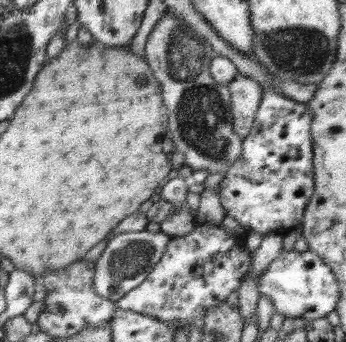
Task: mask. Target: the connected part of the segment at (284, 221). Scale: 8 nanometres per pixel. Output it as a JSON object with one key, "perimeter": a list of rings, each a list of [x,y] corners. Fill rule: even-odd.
{"perimeter":[[[263,89],[264,98],[256,112],[251,132],[243,138],[240,159],[226,172],[218,186],[221,204],[229,216],[233,216],[247,233],[284,233],[300,224],[314,191],[313,147],[310,126],[313,113],[306,103],[293,100],[275,89]]]}

